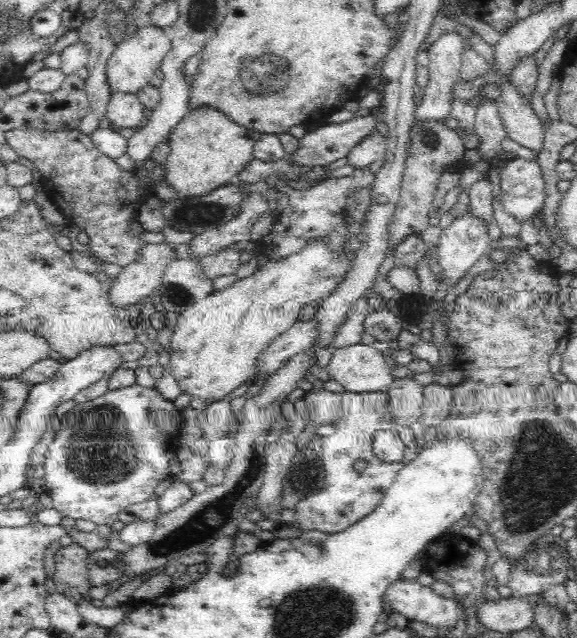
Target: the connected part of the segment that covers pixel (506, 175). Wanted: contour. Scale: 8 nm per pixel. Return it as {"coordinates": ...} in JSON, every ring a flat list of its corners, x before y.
{"coordinates":[[517,158,511,161,503,171,501,171,501,203,504,211,509,213,519,225,525,225,535,217,541,217,539,213,543,211,545,205,545,184,540,165,536,159]]}

